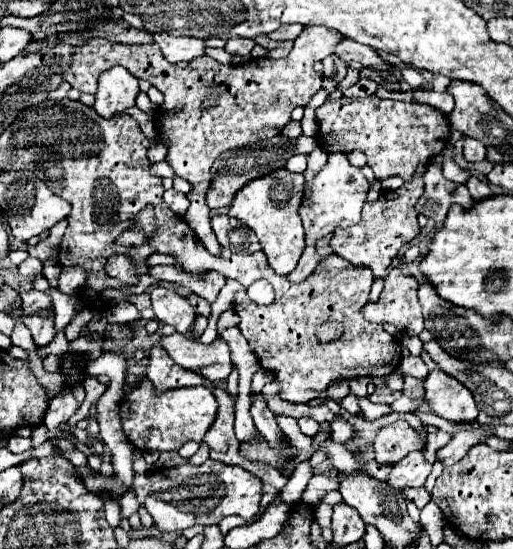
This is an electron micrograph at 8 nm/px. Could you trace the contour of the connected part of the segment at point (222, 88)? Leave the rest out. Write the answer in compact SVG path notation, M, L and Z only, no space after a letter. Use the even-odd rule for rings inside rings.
M305 27L285 59L263 57L247 65L221 65L215 59L201 55L183 69L167 63L155 43L125 47L121 43L109 43L107 39L91 39L87 45L75 49L69 69L63 71L63 81L81 93L95 95L99 75L115 65L123 65L137 79L149 81L163 93L167 103L153 117L159 141L167 145L167 163L175 169L175 173L193 183L193 191L187 195L191 207L183 217L197 233L205 249L213 255L219 255L221 247L215 239L215 233L211 231L211 209L205 201L213 181L211 167L215 159L227 149L279 135L291 119L291 111L295 107L305 107L321 89L323 79L313 71L313 63L331 55L331 47L335 47L339 39L343 39L343 35L327 27ZM177 103L183 105L183 111L173 115L171 107Z

